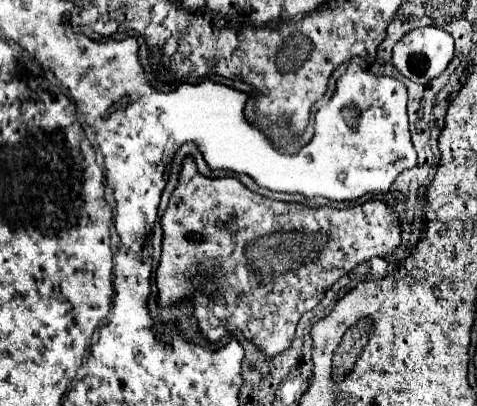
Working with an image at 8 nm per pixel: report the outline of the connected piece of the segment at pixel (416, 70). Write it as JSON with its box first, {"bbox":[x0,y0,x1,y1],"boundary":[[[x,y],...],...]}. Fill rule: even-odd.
{"bbox":[392,27,454,83],"boundary":[[[418,27],[406,33],[392,51],[392,65],[402,73],[406,79],[414,83],[428,83],[438,77],[454,57],[454,39],[450,33],[438,27]]]}

